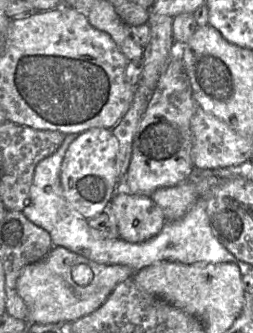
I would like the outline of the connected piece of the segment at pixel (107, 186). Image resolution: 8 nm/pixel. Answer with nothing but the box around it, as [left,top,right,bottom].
[60,129,120,219]

